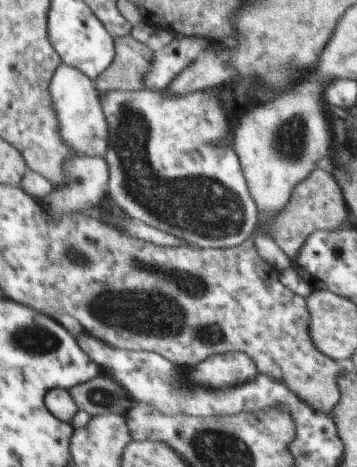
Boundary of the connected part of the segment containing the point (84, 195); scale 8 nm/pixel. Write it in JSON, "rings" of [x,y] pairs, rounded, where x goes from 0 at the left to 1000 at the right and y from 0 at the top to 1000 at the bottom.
{"rings":[[[202,336],[202,340],[179,345],[174,362],[179,362],[179,379],[185,379],[179,400],[162,407],[146,405],[146,413],[120,430],[137,437],[146,452],[160,458],[246,458],[272,450],[303,415],[305,362],[294,336]]]}

